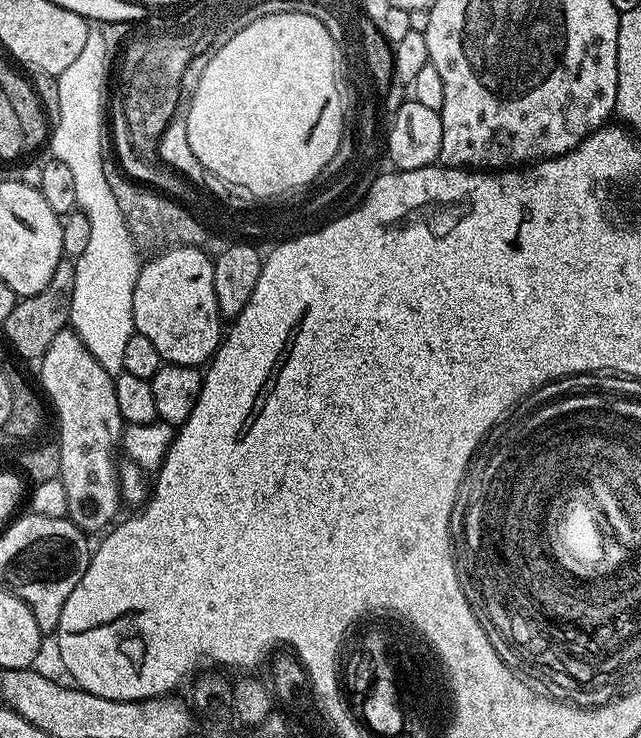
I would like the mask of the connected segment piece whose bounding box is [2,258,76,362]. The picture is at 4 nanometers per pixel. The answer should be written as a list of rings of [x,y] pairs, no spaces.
[[[61,258],[50,277],[46,282],[46,290],[42,290],[33,296],[25,296],[17,299],[14,310],[10,310],[10,318],[2,322],[7,347],[13,353],[16,352],[24,360],[38,362],[50,350],[50,342],[64,328],[69,327],[72,314],[72,299],[74,298],[74,274],[76,273],[75,263],[71,259]]]

